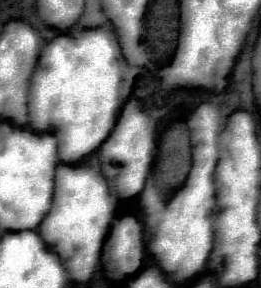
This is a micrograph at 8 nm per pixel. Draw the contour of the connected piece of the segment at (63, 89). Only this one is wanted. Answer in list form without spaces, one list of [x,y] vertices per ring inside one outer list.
[[[110,28],[60,34],[48,42],[32,74],[28,94],[28,126],[36,134],[56,132],[58,158],[64,164],[82,164],[92,156],[116,126],[122,106],[124,62]]]

